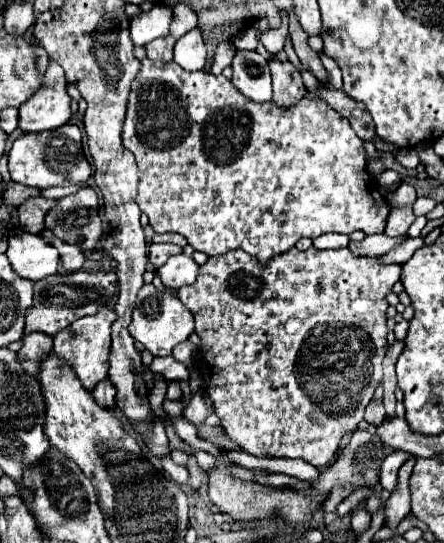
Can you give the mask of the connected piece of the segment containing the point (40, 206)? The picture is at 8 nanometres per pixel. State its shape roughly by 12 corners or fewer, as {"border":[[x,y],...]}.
{"border":[[31,197],[19,207],[25,231],[41,233],[57,199]]}

